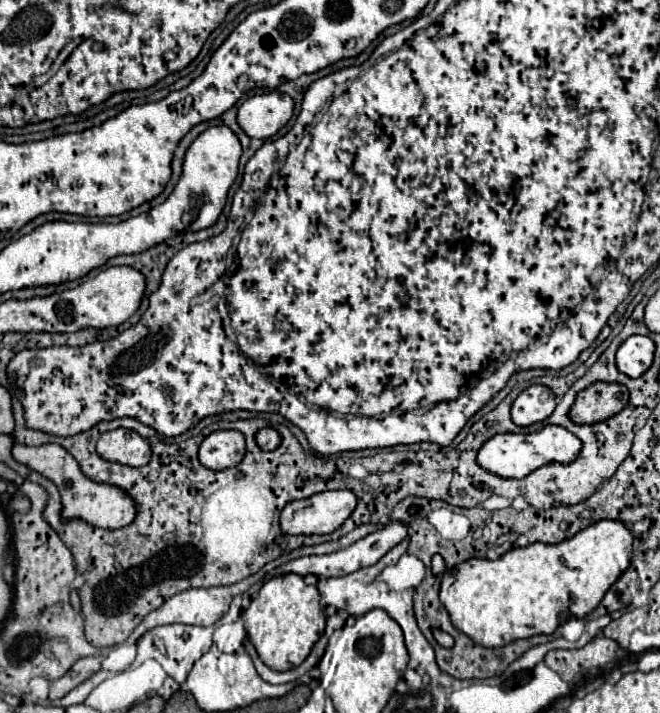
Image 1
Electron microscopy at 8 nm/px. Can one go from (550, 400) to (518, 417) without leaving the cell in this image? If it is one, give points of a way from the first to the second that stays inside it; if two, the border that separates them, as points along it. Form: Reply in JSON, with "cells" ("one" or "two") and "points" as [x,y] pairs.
{"cells":"one","points":[[537,416]]}

